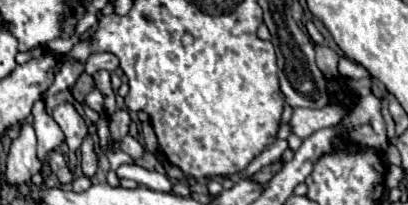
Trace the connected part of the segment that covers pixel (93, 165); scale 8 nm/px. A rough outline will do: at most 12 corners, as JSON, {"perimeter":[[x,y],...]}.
{"perimeter":[[88,133],[80,147],[81,169],[92,177],[98,169],[95,143]]}

